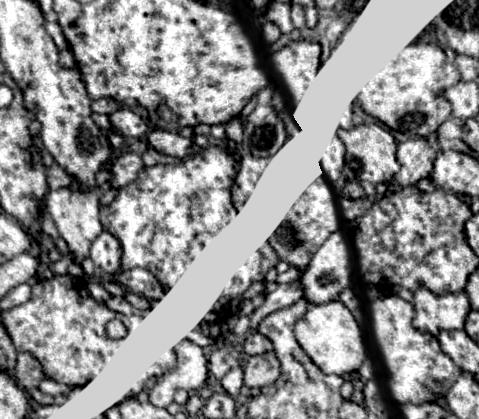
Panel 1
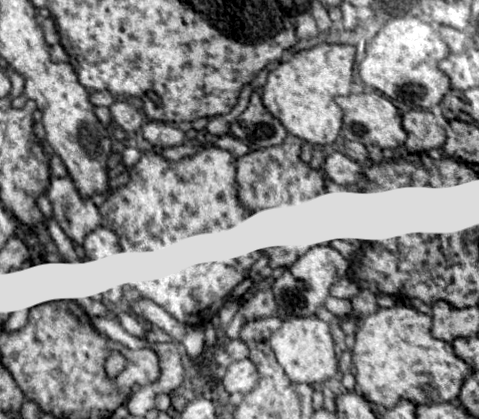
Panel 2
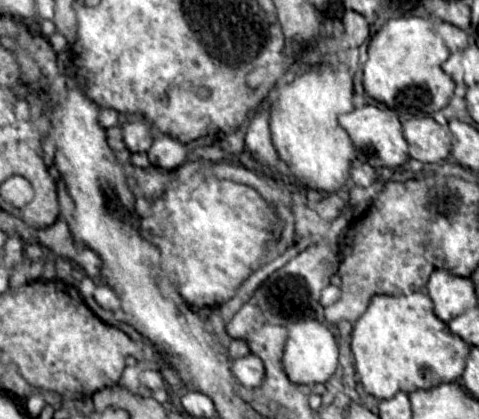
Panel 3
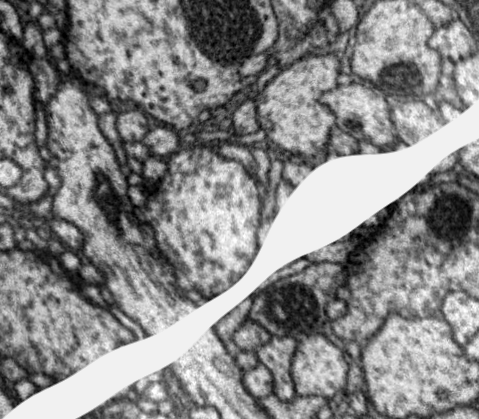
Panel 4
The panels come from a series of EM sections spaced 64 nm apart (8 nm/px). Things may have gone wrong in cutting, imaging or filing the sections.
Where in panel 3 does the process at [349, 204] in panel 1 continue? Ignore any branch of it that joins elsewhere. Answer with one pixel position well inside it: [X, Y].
[331, 207]

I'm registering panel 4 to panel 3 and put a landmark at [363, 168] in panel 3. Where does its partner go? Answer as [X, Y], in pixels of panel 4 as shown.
[342, 136]

